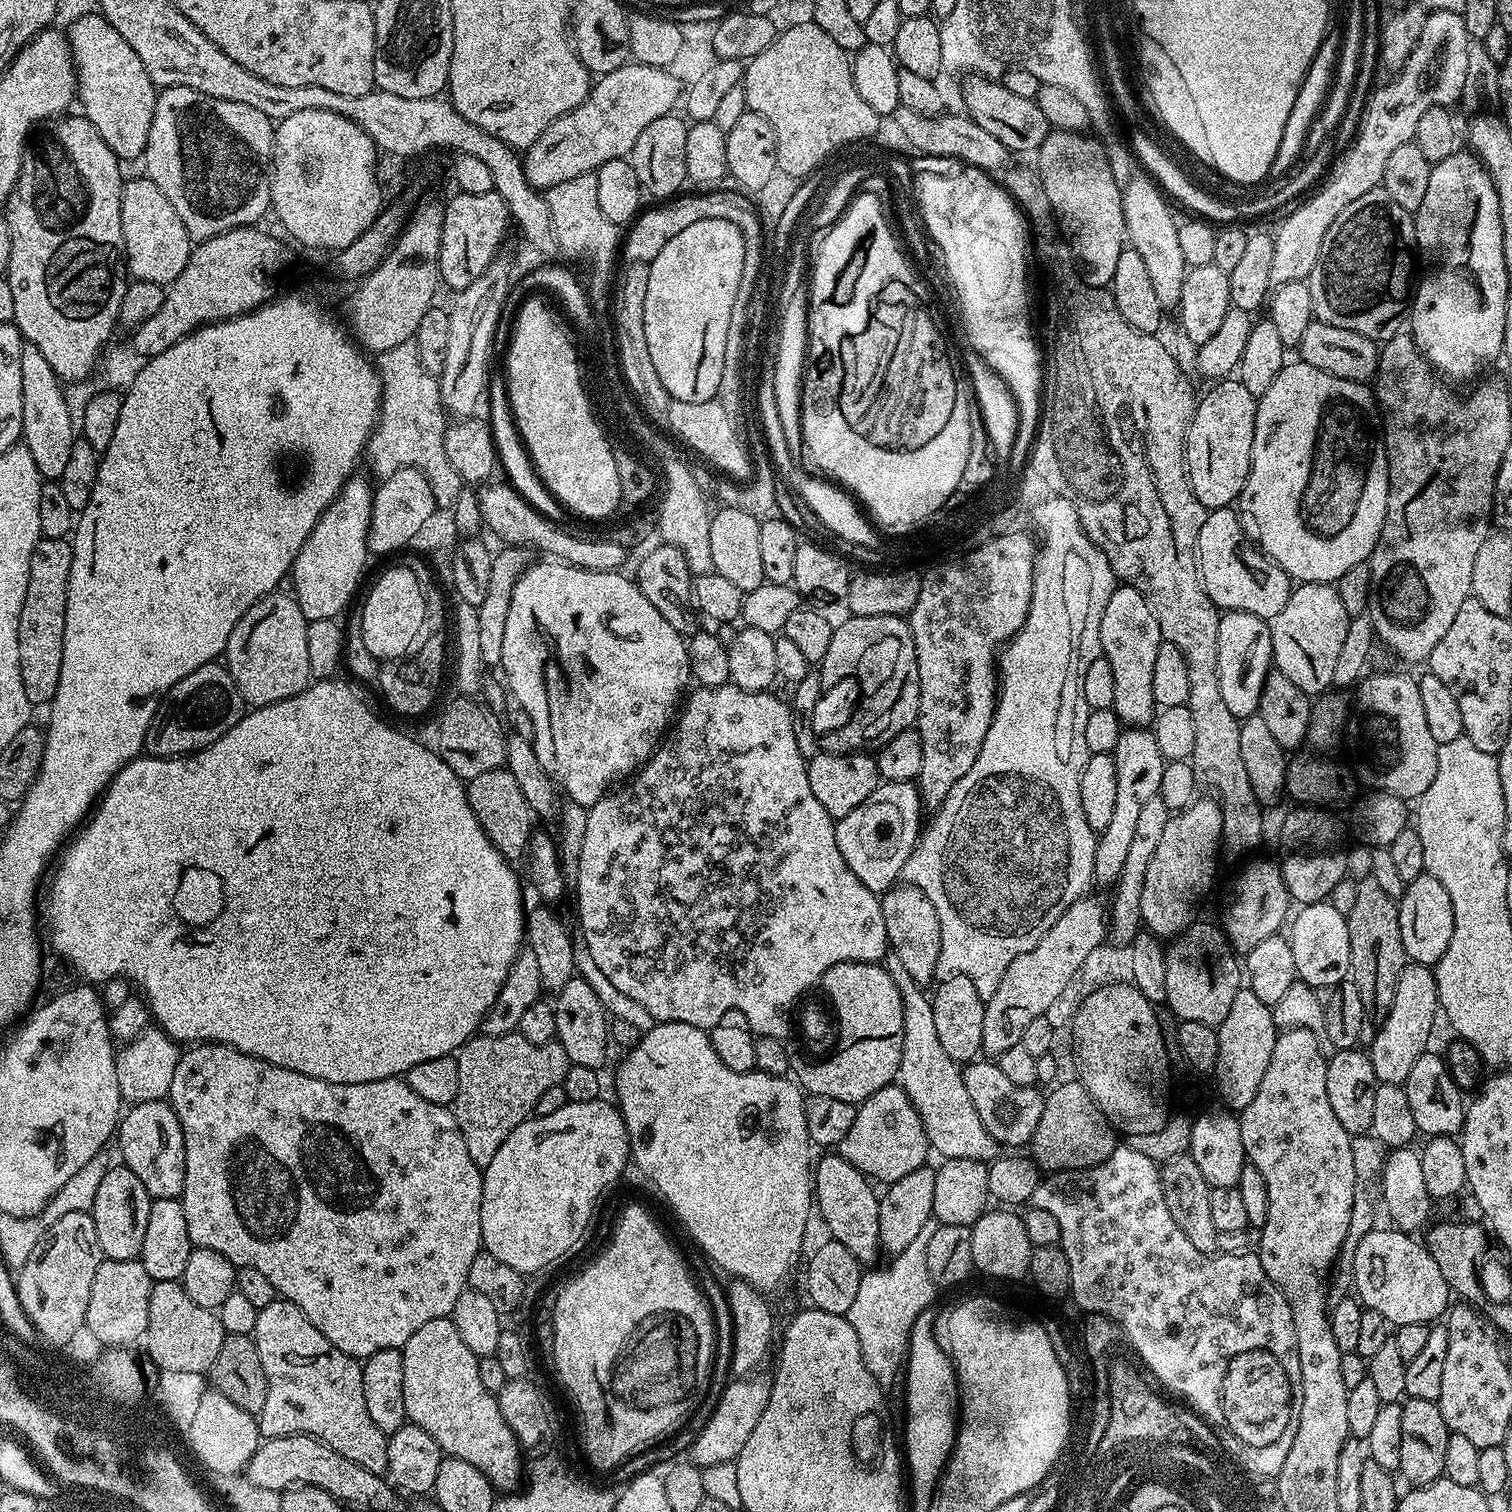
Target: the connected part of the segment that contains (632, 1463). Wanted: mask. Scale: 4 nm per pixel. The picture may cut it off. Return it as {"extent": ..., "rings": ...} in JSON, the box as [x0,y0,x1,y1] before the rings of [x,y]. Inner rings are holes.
{"extent":[610,1276,732,1486],"rings":[[[712,1276],[699,1277],[698,1283],[700,1291],[704,1293],[704,1298],[712,1310],[712,1323],[716,1325],[716,1343],[712,1358],[712,1372],[708,1376],[708,1391],[705,1392],[704,1399],[692,1409],[691,1416],[680,1425],[677,1431],[672,1433],[669,1439],[661,1440],[660,1443],[634,1454],[630,1458],[626,1458],[621,1464],[611,1469],[610,1476],[612,1476],[613,1482],[611,1481],[611,1483],[613,1485],[623,1486],[629,1484],[636,1476],[641,1476],[642,1473],[655,1469],[657,1467],[655,1464],[660,1464],[659,1466],[667,1465],[669,1462],[675,1461],[681,1454],[687,1453],[698,1438],[702,1426],[706,1426],[706,1422],[710,1422],[710,1418],[724,1393],[724,1386],[729,1383],[732,1366],[732,1319],[730,1318],[728,1297],[722,1284],[719,1284]]]}

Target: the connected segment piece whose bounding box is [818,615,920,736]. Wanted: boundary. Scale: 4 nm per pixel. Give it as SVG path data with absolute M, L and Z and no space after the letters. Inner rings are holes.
M849 615L848 620L844 620L841 624L837 623L832 629L832 637L830 638L830 650L826 650L826 658L821 660L818 665L820 673L820 687L825 693L832 692L839 684L847 685L850 682L850 674L852 674L852 682L856 681L856 670L862 670L862 654L866 652L866 646L870 646L872 642L884 638L884 636L898 636L900 640L904 640L904 646L910 646L910 660L902 662L902 672L898 672L898 682L904 680L906 692L902 696L902 702L896 708L894 716L894 735L905 732L907 728L913 727L918 714L918 702L920 701L920 683L918 682L918 662L916 661L916 647L914 646L914 638L912 637L912 629L909 628L907 619L899 616L853 616ZM906 680L912 680L912 686L906 684Z

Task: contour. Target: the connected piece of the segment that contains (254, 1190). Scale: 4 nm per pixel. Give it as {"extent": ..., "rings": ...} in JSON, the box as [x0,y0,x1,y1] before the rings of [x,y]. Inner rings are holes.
{"extent":[166,1042,484,1358],"rings":[[[200,1042],[189,1048],[192,1049],[189,1052],[187,1049],[181,1055],[178,1070],[174,1070],[174,1082],[170,1082],[170,1090],[166,1099],[171,1104],[178,1122],[182,1126],[182,1138],[184,1139],[184,1194],[179,1197],[179,1201],[186,1214],[186,1230],[190,1234],[193,1245],[198,1248],[209,1248],[226,1258],[230,1258],[230,1262],[235,1264],[237,1268],[254,1266],[258,1270],[262,1270],[262,1274],[266,1274],[266,1278],[270,1278],[270,1283],[276,1287],[277,1293],[283,1299],[294,1302],[294,1306],[298,1306],[298,1310],[302,1310],[302,1314],[306,1314],[306,1318],[310,1318],[310,1322],[314,1322],[314,1326],[318,1326],[318,1330],[322,1330],[322,1334],[326,1338],[330,1338],[330,1342],[334,1346],[338,1346],[338,1350],[342,1350],[347,1356],[367,1358],[374,1355],[378,1350],[386,1350],[387,1348],[403,1349],[404,1344],[410,1342],[410,1338],[416,1331],[421,1326],[426,1326],[426,1322],[443,1316],[451,1317],[454,1302],[458,1302],[458,1294],[462,1294],[468,1288],[470,1266],[477,1254],[482,1251],[480,1203],[482,1202],[482,1190],[484,1189],[482,1169],[477,1166],[474,1158],[470,1158],[470,1154],[466,1151],[466,1138],[462,1138],[462,1130],[456,1121],[455,1111],[451,1107],[442,1104],[426,1102],[426,1098],[418,1098],[418,1094],[414,1094],[414,1090],[410,1090],[407,1079],[404,1078],[391,1076],[378,1082],[335,1084],[318,1078],[310,1078],[306,1074],[298,1074],[294,1070],[286,1070],[282,1066],[274,1066],[262,1058],[254,1058],[250,1054],[231,1048],[229,1044]]]}

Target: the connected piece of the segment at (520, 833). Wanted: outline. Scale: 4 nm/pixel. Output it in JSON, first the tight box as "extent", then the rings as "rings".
{"extent":[465,767,534,862],"rings":[[[507,767],[488,770],[467,781],[465,792],[479,824],[504,859],[509,862],[516,862],[519,856],[521,859],[527,851],[528,840],[534,830],[534,826],[531,826],[534,814],[529,810],[529,804],[523,797],[514,774]]]}

